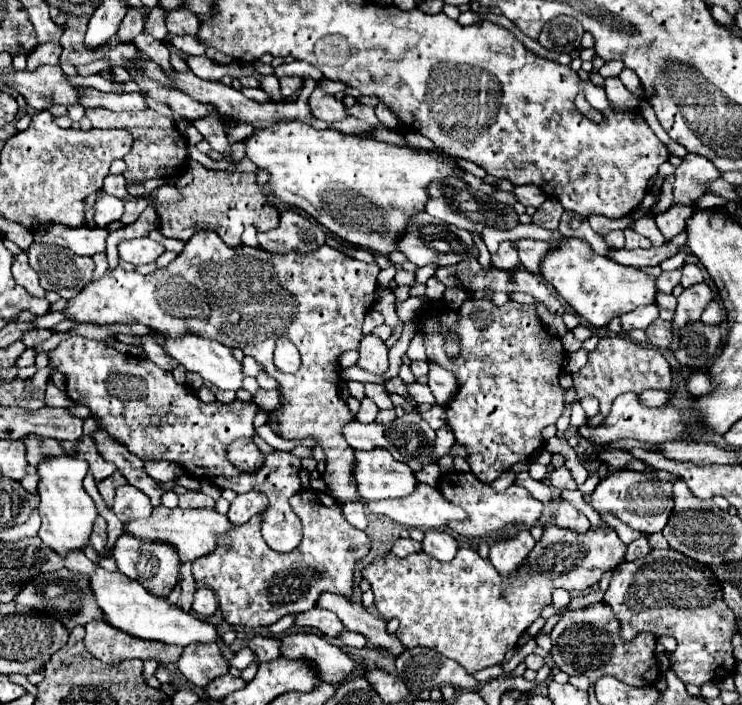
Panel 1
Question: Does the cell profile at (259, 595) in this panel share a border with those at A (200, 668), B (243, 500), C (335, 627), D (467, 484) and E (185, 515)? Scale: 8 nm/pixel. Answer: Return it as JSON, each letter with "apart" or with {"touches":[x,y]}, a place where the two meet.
{"A":"apart","B":{"touches":[249,518]},"C":{"touches":[306,610]},"D":"apart","E":{"touches":[206,555]}}

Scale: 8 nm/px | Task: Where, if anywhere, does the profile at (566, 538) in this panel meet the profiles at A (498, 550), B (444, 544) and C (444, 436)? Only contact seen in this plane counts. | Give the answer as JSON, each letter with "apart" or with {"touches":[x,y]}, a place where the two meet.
{"A":{"touches":[513,572]},"B":{"touches":[441,560]},"C":"apart"}

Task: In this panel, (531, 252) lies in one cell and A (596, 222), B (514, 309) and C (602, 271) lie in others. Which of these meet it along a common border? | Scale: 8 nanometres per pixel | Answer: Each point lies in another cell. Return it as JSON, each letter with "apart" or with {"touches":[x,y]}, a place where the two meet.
{"A":"apart","B":"apart","C":{"touches":[542,261]}}

